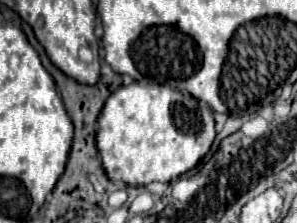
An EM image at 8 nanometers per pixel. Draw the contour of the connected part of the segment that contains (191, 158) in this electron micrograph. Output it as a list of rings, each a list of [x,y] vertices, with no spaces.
[[[137,82],[117,88],[105,102],[97,118],[97,150],[101,156],[103,170],[109,180],[125,182],[127,186],[147,186],[151,182],[171,182],[187,170],[195,168],[199,160],[209,152],[215,140],[213,110],[197,98],[179,90],[153,84],[141,86]]]

